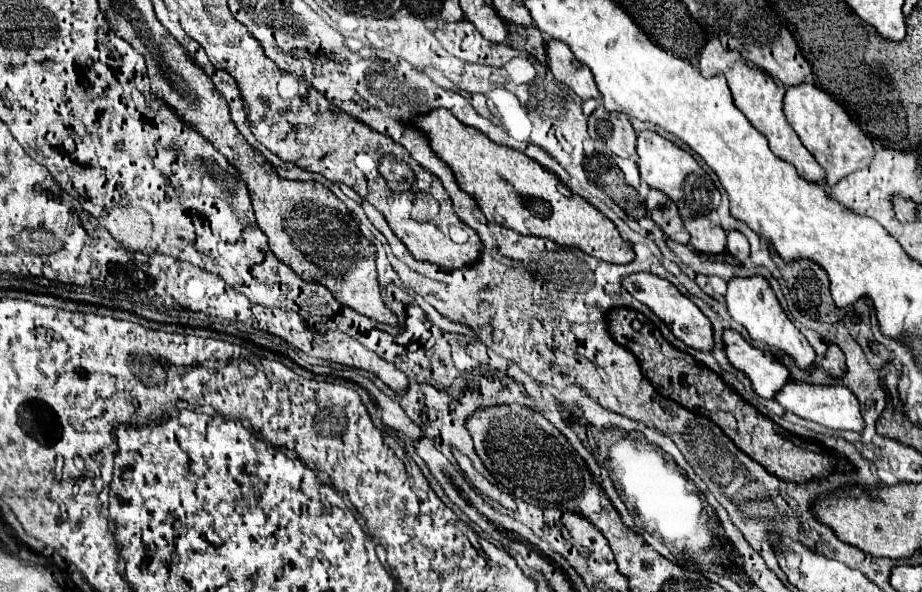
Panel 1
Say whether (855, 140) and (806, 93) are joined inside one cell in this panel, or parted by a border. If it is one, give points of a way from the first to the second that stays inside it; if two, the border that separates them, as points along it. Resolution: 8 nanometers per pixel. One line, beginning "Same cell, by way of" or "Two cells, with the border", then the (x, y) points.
Same cell, by way of (844, 143)

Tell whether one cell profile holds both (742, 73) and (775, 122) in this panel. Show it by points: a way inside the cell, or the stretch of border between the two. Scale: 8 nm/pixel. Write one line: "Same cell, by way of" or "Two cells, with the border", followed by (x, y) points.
Same cell, by way of (772, 122)

